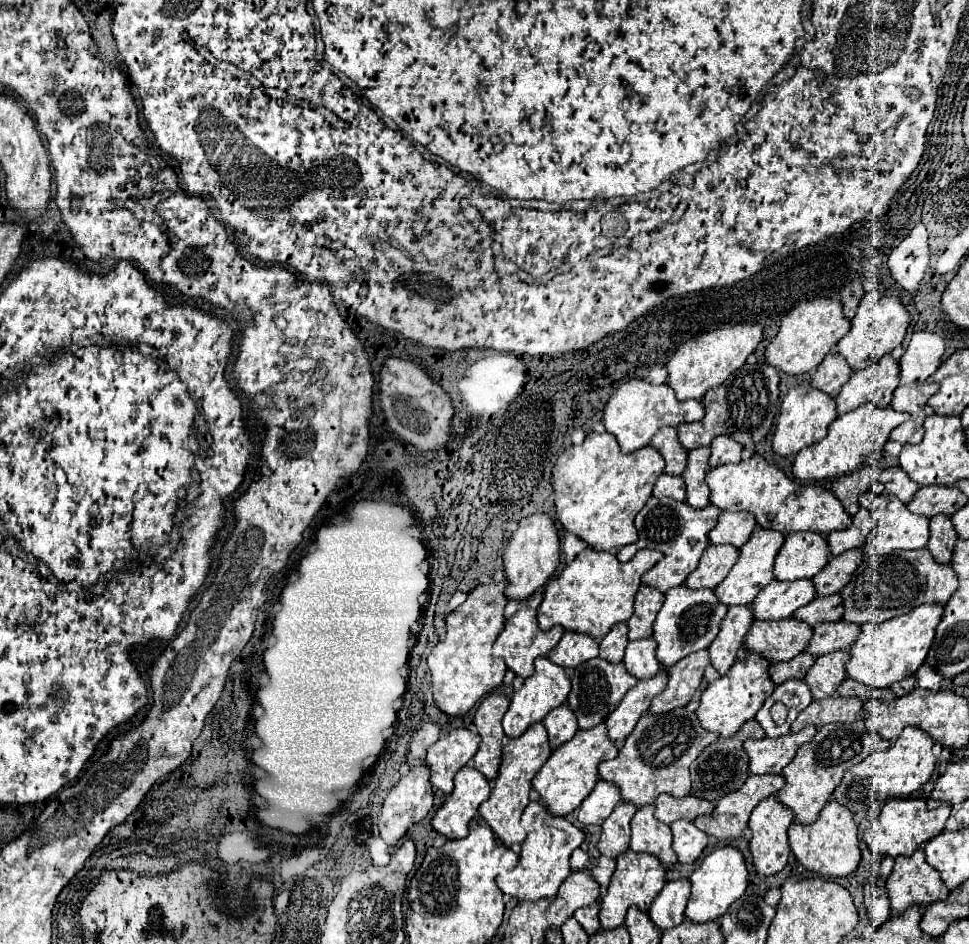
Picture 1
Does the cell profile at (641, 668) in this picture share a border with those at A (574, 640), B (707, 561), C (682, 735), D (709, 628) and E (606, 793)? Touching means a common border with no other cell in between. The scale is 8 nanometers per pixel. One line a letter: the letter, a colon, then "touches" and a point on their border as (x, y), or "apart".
A: apart
B: apart
C: apart
D: touches (655, 652)
E: apart

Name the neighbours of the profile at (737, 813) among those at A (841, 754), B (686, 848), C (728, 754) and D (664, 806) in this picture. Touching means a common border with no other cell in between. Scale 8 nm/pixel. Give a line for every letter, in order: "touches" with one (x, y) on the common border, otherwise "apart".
A: touches (784, 784)
B: touches (701, 830)
C: touches (734, 790)
D: touches (705, 814)

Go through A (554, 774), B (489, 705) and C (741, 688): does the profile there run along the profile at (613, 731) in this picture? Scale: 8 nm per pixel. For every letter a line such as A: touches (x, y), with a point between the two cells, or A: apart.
A: touches (606, 735)
B: apart
C: apart

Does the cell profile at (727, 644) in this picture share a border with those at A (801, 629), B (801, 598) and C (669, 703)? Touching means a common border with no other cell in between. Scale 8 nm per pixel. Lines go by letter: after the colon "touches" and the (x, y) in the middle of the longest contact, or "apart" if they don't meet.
A: touches (746, 633)
B: touches (751, 612)
C: touches (708, 656)

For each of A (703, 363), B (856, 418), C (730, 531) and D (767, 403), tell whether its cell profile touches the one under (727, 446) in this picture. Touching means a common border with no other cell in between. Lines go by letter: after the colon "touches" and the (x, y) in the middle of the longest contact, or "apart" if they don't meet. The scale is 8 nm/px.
A: apart
B: apart
C: apart
D: touches (728, 437)

